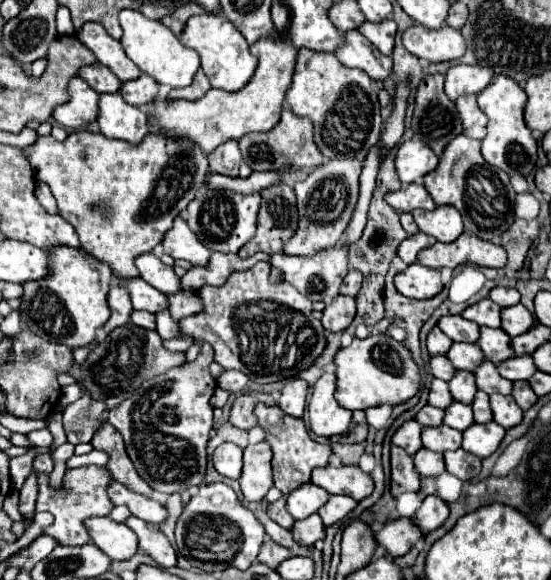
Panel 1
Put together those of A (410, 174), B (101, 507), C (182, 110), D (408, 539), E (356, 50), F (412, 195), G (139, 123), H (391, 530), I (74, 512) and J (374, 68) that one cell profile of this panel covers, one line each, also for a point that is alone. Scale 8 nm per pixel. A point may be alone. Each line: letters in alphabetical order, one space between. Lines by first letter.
A
B I
C
D H
E J
F
G

